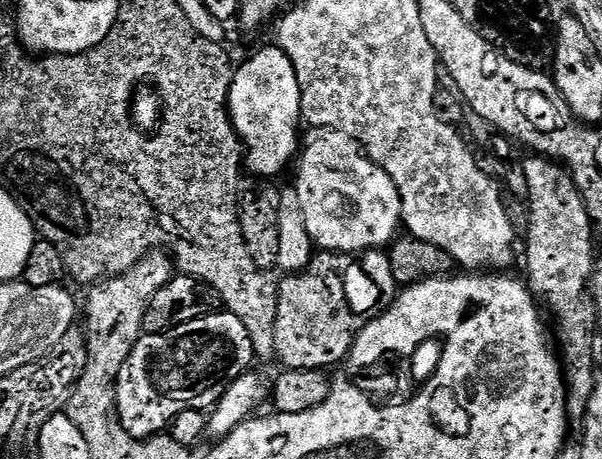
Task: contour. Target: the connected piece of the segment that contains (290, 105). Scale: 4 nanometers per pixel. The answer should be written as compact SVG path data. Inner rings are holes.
M277 45L255 54L235 72L229 95L231 122L245 148L245 165L261 179L273 179L299 151L300 84L292 61Z

